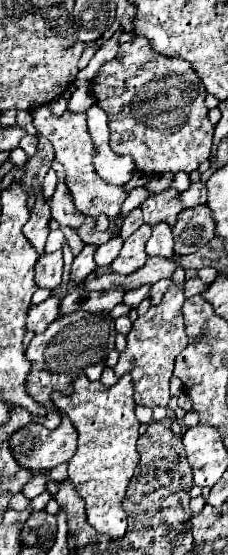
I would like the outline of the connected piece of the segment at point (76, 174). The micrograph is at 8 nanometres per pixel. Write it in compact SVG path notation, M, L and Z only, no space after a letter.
M39 106L35 108L33 112L33 126L37 130L39 136L47 138L53 148L55 148L55 158L65 166L65 184L73 196L73 202L75 202L75 208L85 214L85 216L99 216L99 214L105 214L111 224L109 224L109 232L117 232L117 218L121 214L121 204L125 202L125 188L123 186L113 186L113 184L107 184L105 180L99 178L99 174L95 172L93 168L93 156L95 156L95 144L87 132L87 116L81 112L81 114L75 114L75 112L65 112L63 116L55 116L51 112L49 106Z

